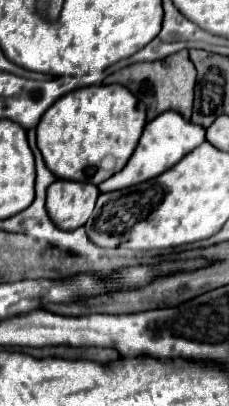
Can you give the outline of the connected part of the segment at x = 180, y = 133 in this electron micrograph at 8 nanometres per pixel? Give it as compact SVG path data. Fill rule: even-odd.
M163 112L145 126L139 146L133 152L133 156L129 158L129 162L125 164L125 168L121 172L113 174L111 178L107 178L105 182L101 182L99 190L113 192L119 188L129 188L133 184L141 184L141 182L165 172L165 170L169 170L171 166L175 166L185 154L189 154L191 150L195 150L203 142L205 142L205 130L201 126L183 120L183 116L177 112Z

